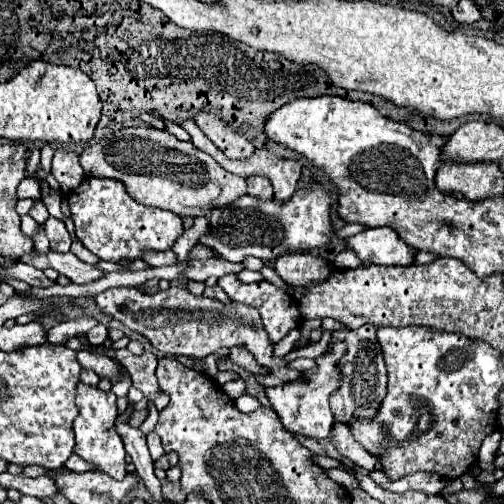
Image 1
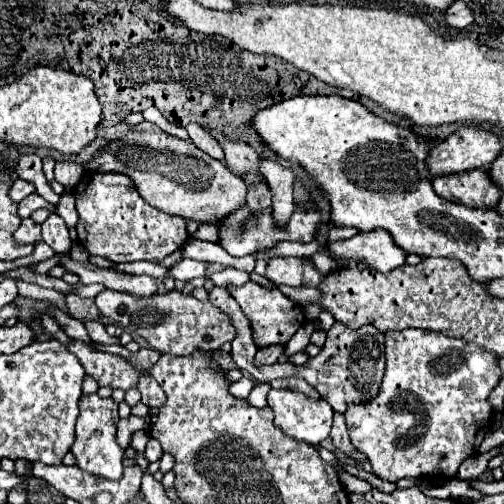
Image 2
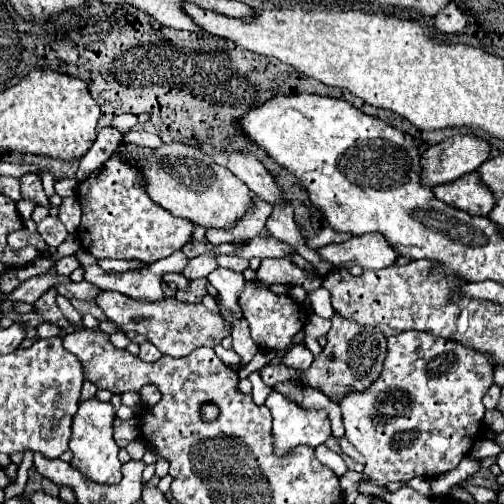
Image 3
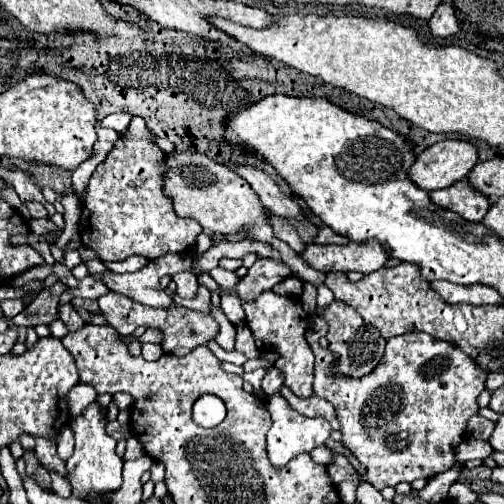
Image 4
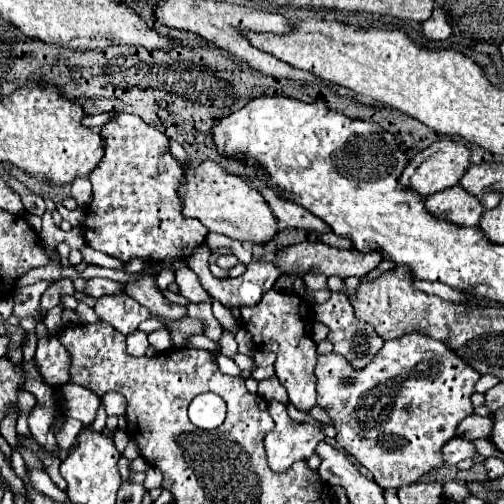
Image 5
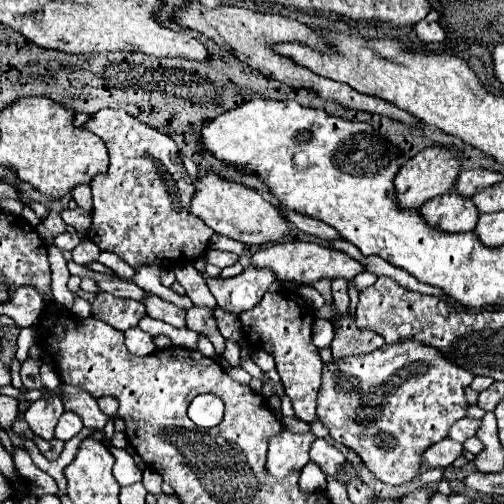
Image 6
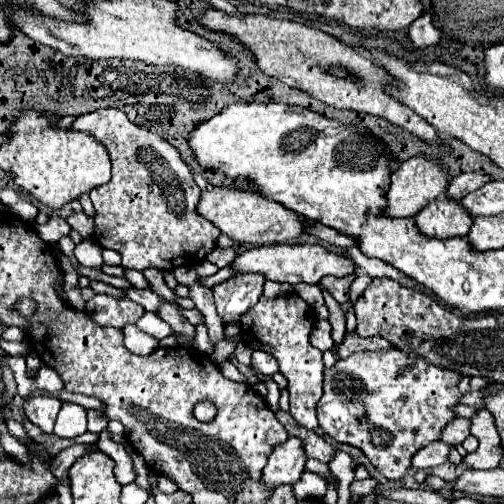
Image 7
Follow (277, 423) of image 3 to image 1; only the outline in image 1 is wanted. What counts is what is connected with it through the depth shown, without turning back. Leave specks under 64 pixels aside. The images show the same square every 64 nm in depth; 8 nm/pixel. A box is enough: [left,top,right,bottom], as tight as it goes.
[266,342,344,440]

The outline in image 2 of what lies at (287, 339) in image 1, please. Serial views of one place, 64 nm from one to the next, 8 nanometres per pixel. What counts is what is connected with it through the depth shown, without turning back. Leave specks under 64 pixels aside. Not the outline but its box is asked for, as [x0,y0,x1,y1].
[254,344,286,366]

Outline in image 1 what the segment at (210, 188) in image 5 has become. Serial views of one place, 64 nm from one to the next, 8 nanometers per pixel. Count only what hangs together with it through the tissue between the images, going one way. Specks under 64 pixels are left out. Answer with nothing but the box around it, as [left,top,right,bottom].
[80,128,246,218]

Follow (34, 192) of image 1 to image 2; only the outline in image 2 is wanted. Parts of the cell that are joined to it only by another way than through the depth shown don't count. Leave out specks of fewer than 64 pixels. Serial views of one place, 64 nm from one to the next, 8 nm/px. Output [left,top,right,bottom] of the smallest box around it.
[10,180,34,202]

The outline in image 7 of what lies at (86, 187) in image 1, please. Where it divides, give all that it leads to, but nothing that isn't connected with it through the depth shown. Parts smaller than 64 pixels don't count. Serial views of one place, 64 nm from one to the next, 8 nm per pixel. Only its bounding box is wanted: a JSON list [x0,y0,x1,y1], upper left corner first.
[70,108,220,272]

